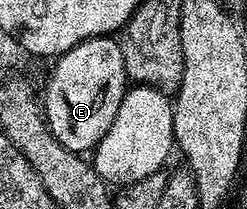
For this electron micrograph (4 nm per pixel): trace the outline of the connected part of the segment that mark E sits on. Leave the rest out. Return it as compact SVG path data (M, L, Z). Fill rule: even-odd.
M112 37L87 39L66 54L55 60L52 72L48 75L48 84L42 93L42 110L44 122L48 124L48 132L68 151L88 153L96 148L102 137L110 129L114 117L118 113L118 105L122 105L122 97L130 86L126 73L126 65L122 61L122 49L119 42Z

